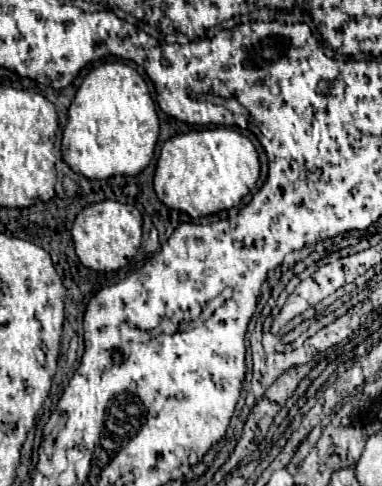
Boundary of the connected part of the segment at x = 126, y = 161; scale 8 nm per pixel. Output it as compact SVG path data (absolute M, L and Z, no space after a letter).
M108 62L90 70L68 108L68 124L62 136L64 162L76 174L82 174L86 178L104 180L116 174L134 176L140 174L150 164L156 142L158 142L158 114L144 78L124 62Z

